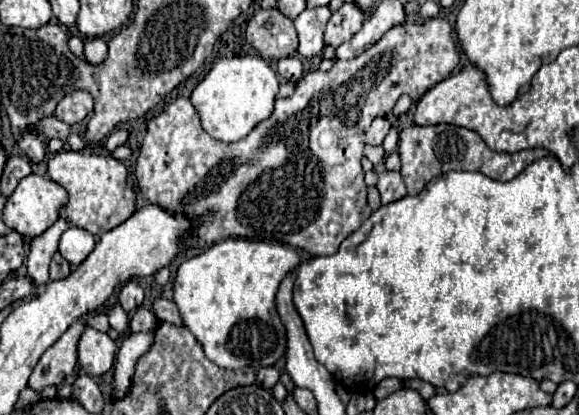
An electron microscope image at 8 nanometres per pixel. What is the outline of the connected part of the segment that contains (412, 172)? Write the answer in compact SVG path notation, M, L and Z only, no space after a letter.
M409 125L399 133L399 155L401 155L401 177L407 185L409 195L419 195L423 187L437 175L447 171L479 171L495 181L511 181L517 177L527 165L535 161L533 149L525 149L519 153L497 153L491 151L479 133L457 127L457 125Z

